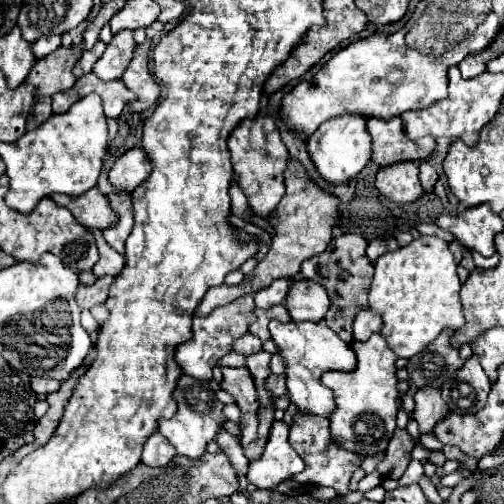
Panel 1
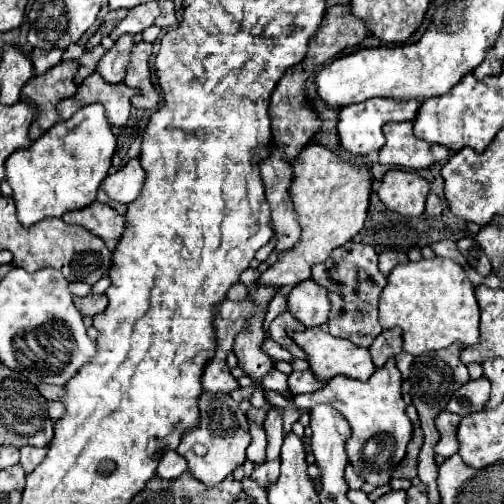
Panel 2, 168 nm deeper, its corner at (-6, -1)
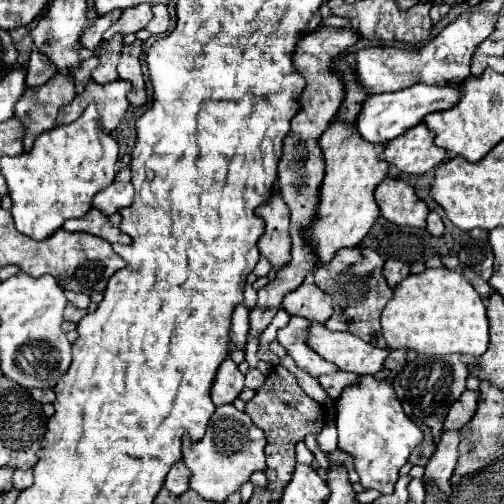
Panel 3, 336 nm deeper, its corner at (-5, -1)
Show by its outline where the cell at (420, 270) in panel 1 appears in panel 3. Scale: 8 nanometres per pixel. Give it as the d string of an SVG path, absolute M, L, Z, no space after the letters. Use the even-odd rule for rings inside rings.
M447 267L425 269L419 275L405 277L393 289L393 297L381 313L381 327L387 349L403 347L429 357L449 353L479 357L489 343L489 323L481 295L461 273Z

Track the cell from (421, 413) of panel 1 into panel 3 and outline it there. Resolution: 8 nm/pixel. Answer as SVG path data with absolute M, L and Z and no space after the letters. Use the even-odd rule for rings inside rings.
M445 431L441 437L441 443L437 445L433 457L425 467L425 477L433 479L445 493L451 493L449 477L457 465L459 437L461 437L461 431Z

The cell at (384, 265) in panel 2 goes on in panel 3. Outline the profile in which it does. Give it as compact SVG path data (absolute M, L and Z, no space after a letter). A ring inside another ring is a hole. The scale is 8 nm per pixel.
M389 259L385 261L385 267L383 267L383 275L389 283L389 287L395 287L399 281L403 281L409 273L409 263L405 261L395 261L395 259Z

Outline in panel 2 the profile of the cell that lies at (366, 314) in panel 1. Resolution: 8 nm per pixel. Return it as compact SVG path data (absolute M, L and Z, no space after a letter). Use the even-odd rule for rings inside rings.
M390 329L390 331L382 331L380 337L376 337L376 341L370 347L372 359L376 367L384 367L384 363L398 355L402 351L402 331L400 329Z

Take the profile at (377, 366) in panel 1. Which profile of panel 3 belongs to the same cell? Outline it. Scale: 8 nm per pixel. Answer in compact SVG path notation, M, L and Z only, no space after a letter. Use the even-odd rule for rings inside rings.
M361 375L359 383L349 385L335 399L339 449L355 459L355 471L359 473L365 489L377 489L379 493L393 493L399 469L407 463L411 451L423 441L423 431L403 413L391 379L375 379L373 375Z

